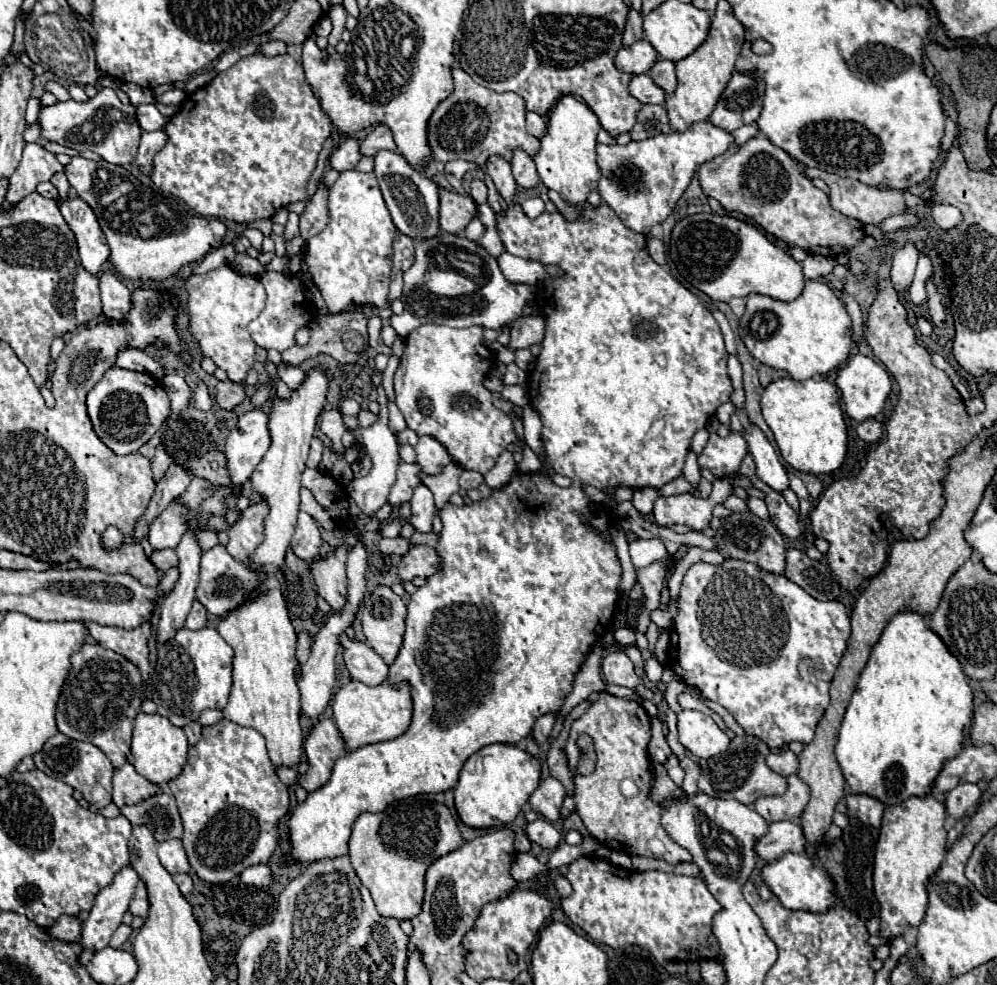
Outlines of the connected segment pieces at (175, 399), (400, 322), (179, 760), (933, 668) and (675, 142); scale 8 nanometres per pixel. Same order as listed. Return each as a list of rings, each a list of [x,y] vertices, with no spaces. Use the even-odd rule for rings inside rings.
[[[165,375],[161,383],[163,383],[163,389],[167,391],[167,395],[171,399],[171,411],[173,413],[183,411],[191,399],[191,389],[185,383],[185,379],[179,375]]]
[[[439,233],[417,245],[415,265],[403,273],[403,315],[391,315],[389,323],[397,335],[407,337],[407,313],[411,313],[411,329],[423,323],[439,323],[447,327],[487,327],[501,329],[521,317],[523,307],[535,297],[537,287],[511,283],[499,271],[497,257],[489,255],[479,243],[451,233]]]
[[[139,713],[135,719],[135,729],[133,729],[133,743],[131,743],[131,753],[133,753],[133,767],[137,769],[139,775],[143,775],[147,781],[157,783],[165,787],[171,779],[175,779],[187,759],[187,737],[183,729],[175,727],[169,719],[161,715],[147,715]]]
[[[905,609],[889,621],[881,639],[871,651],[871,659],[865,665],[845,711],[835,755],[853,793],[875,797],[883,805],[893,807],[909,797],[925,797],[931,793],[933,781],[943,765],[963,751],[971,721],[973,691],[959,661],[927,627],[925,617]]]
[[[709,121],[693,123],[685,133],[655,135],[629,145],[597,145],[597,163],[601,167],[599,195],[617,213],[625,227],[647,235],[651,227],[663,223],[675,203],[693,179],[693,173],[713,157],[727,151],[733,135]]]

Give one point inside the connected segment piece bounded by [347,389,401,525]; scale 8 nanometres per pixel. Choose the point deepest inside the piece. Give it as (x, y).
(370, 492)

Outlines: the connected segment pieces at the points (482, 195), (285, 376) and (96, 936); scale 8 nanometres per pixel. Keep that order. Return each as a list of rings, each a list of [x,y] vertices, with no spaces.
[[[473,179],[471,181],[471,197],[481,205],[481,203],[487,203],[487,187],[485,183],[481,183],[479,179]]]
[[[277,365],[277,375],[281,381],[287,383],[287,387],[293,391],[293,389],[299,389],[301,387],[301,381],[305,379],[305,373],[301,367],[293,367],[293,365]]]
[[[127,865],[113,877],[113,881],[105,889],[101,889],[101,893],[97,893],[95,905],[89,911],[89,917],[85,919],[83,937],[79,941],[83,949],[101,951],[109,945],[111,935],[121,925],[123,915],[129,909],[129,901],[135,893],[137,883],[137,871]]]

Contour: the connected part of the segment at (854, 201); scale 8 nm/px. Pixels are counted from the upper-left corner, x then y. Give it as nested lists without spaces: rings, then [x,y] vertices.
[[[809,169],[807,175],[823,179],[831,187],[831,195],[829,197],[831,197],[831,207],[833,209],[837,209],[845,217],[853,217],[853,219],[861,221],[863,225],[879,225],[883,219],[893,217],[893,215],[901,215],[907,209],[901,191],[869,187],[869,185],[861,183],[861,181],[845,181],[845,179],[839,179],[835,175],[829,175],[825,171],[819,171],[819,169]]]

